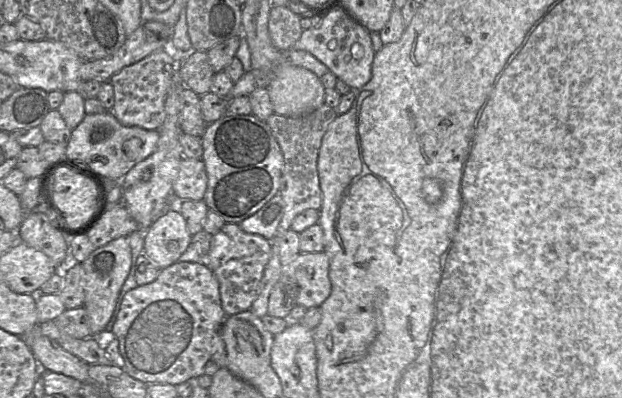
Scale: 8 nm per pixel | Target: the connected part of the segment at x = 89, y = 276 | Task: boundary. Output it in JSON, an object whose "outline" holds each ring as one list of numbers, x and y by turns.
{"outline":[[121,236,96,248,82,263,84,308,89,317,92,336,105,330,113,314,121,288,130,272,131,248,127,236]]}

